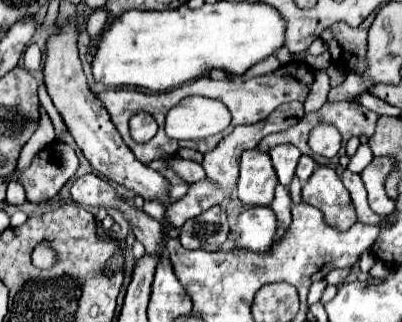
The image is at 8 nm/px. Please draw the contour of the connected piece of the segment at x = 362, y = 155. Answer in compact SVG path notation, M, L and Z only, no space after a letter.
M360 145L358 147L358 151L354 153L354 157L350 157L350 165L348 165L348 169L352 171L352 173L360 173L370 161L372 161L372 151L370 151L370 147L368 145Z

